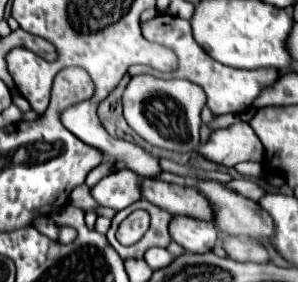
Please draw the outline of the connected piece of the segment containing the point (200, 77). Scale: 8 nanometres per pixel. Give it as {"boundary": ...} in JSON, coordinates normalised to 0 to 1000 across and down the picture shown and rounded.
{"boundary":[[[564,64],[557,92],[483,92],[470,85],[477,99],[477,128],[503,149],[523,149],[523,156],[544,156],[544,163],[564,163],[591,184],[597,199],[597,248],[591,255],[564,255],[564,262],[544,262],[544,255],[523,255],[497,234],[443,234],[430,248],[436,270],[463,270],[463,262],[510,262],[523,277],[617,277],[617,284],[638,284],[664,305],[685,312],[691,340],[698,340],[698,383],[711,390],[718,411],[745,411],[745,404],[812,404],[819,390],[832,390],[852,362],[852,348],[879,326],[879,312],[906,305],[926,291],[933,277],[933,248],[919,241],[866,241],[866,248],[785,248],[772,234],[752,234],[738,220],[725,220],[718,206],[705,206],[664,156],[658,142],[644,135],[644,106],[638,106],[638,78],[631,71],[611,71],[611,64]]]}

